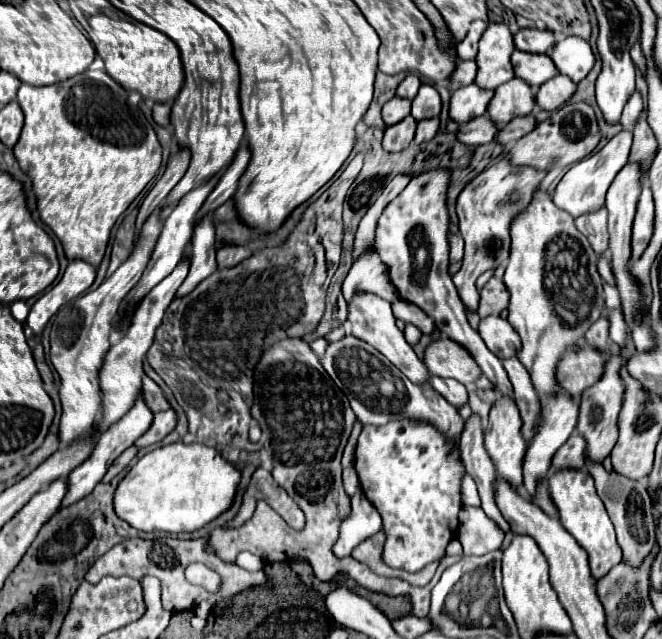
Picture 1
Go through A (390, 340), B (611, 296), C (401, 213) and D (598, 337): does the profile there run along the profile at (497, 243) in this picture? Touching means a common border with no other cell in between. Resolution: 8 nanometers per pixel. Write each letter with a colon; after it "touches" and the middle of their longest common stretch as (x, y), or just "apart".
A: apart
B: apart
C: touches (458, 293)
D: apart

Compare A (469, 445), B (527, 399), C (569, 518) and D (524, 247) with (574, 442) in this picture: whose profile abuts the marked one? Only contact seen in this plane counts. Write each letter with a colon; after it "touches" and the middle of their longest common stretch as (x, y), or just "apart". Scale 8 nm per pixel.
A: apart
B: apart
C: touches (569, 467)
D: touches (558, 448)

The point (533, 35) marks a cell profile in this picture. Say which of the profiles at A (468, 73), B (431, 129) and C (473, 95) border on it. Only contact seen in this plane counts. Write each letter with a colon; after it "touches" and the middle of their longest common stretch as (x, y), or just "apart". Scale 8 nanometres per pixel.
A: apart
B: apart
C: apart

